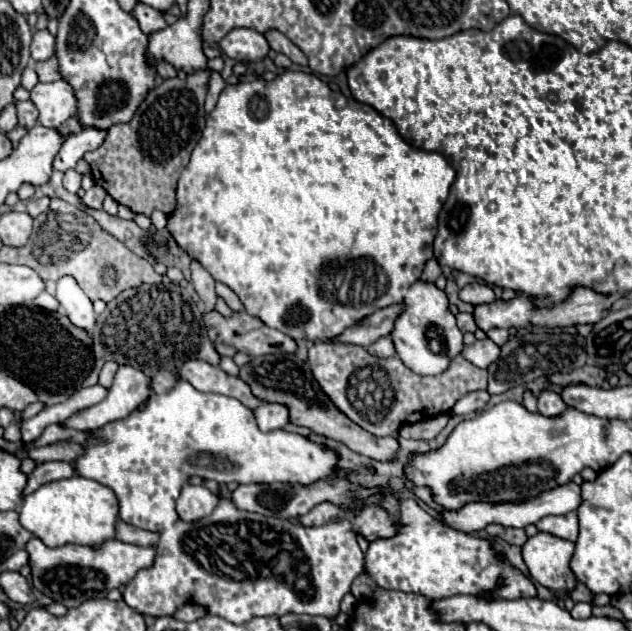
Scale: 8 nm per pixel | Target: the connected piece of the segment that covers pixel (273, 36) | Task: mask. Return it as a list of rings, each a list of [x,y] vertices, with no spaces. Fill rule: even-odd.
[[[267,30],[263,36],[267,38],[267,42],[271,44],[271,48],[273,48],[275,52],[285,54],[285,56],[287,56],[291,62],[295,62],[295,64],[307,66],[305,54],[303,54],[303,52],[285,36],[285,34],[281,34],[281,32],[277,32],[277,30]],[[299,60],[301,60],[301,62],[299,62]]]

